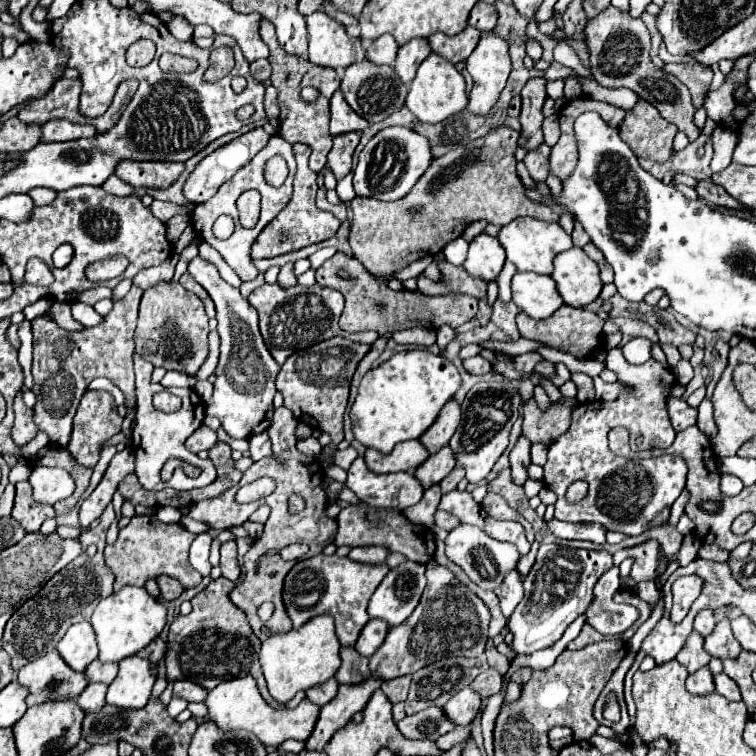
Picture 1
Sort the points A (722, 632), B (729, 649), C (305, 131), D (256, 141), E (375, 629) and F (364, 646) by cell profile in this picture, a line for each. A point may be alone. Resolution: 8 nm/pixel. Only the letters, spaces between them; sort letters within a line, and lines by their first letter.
A B
C
D
E F

